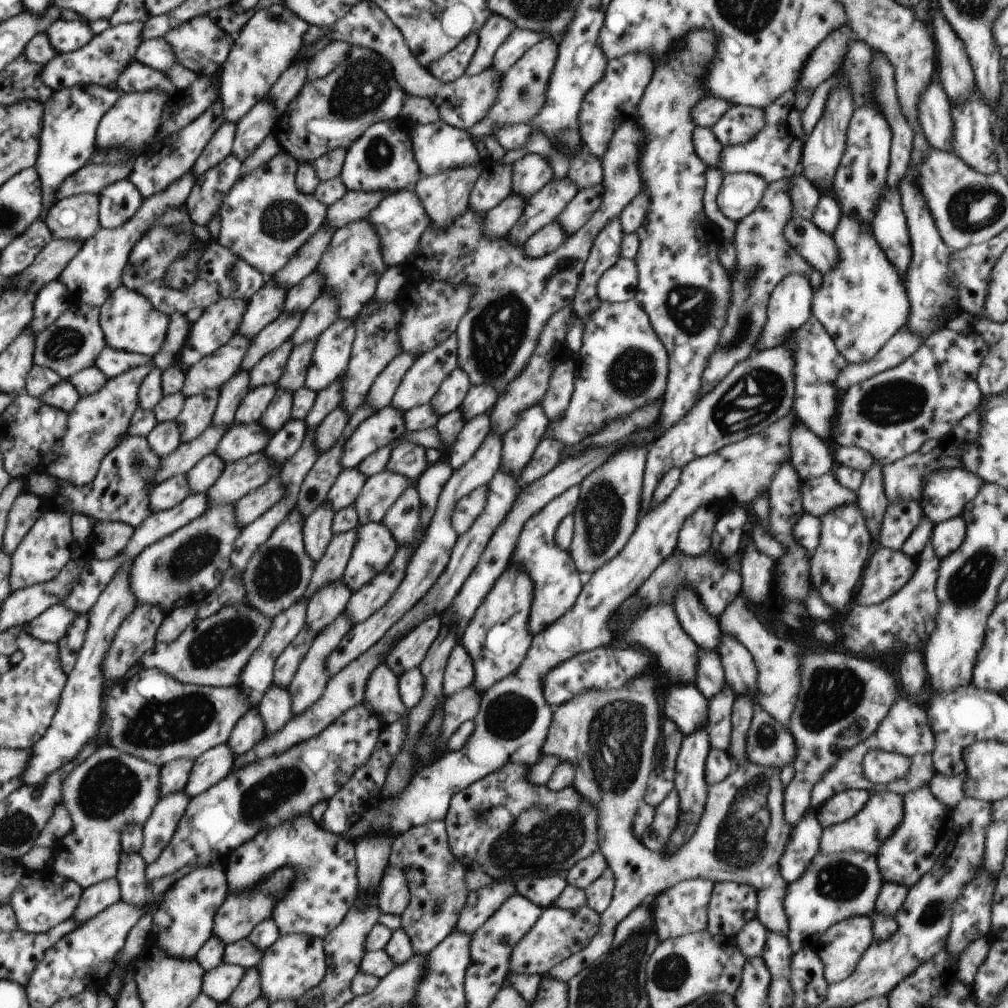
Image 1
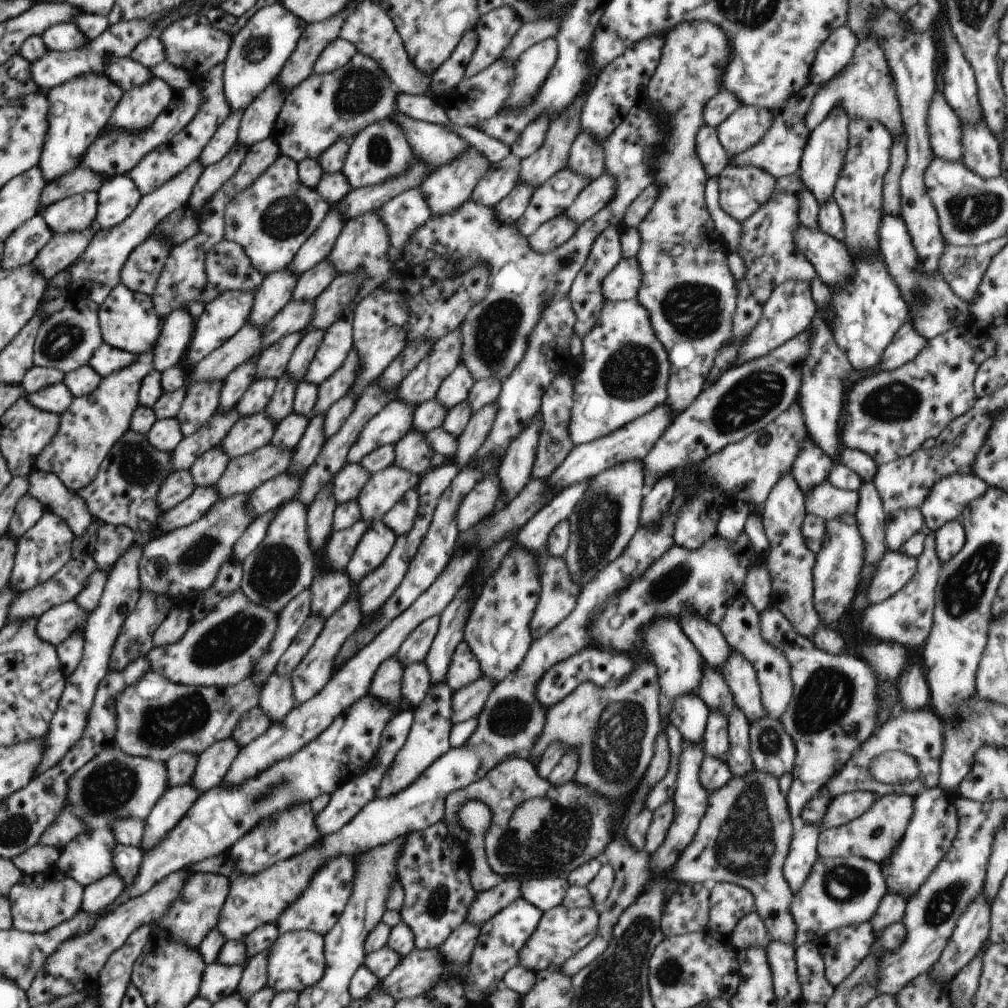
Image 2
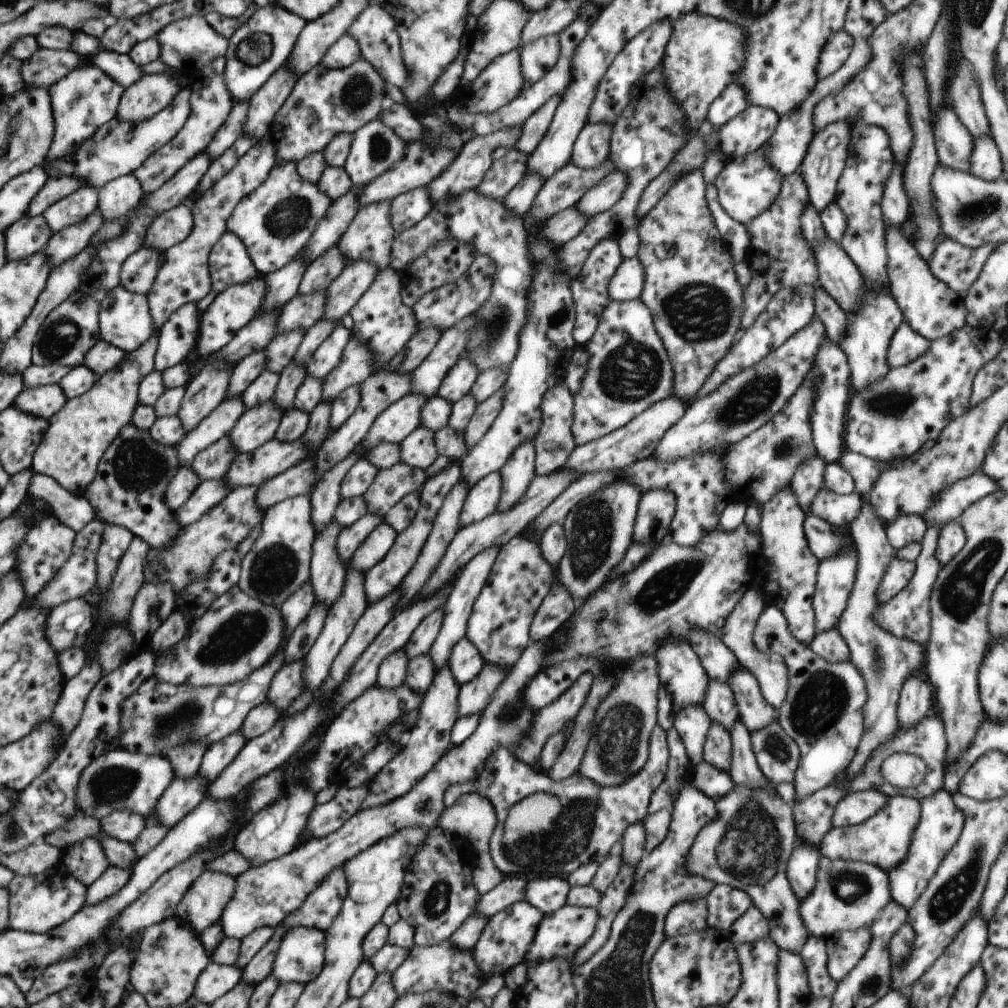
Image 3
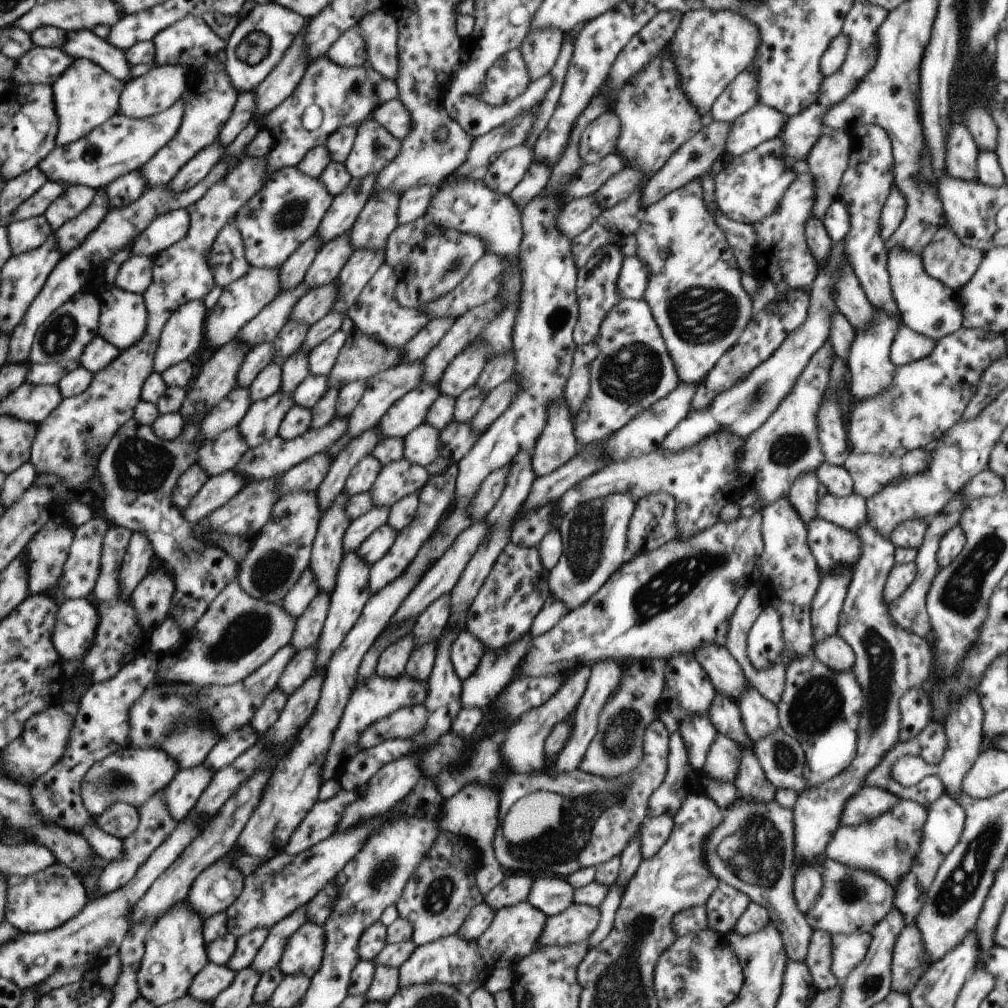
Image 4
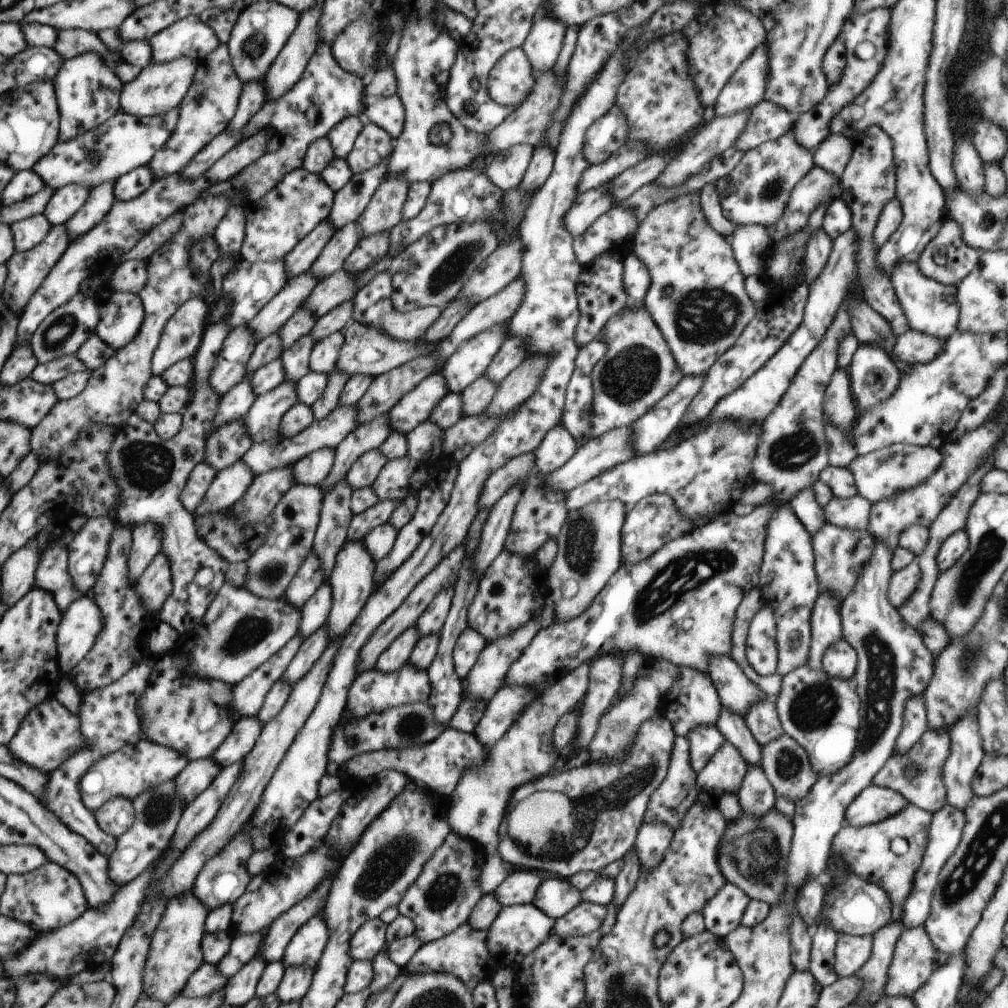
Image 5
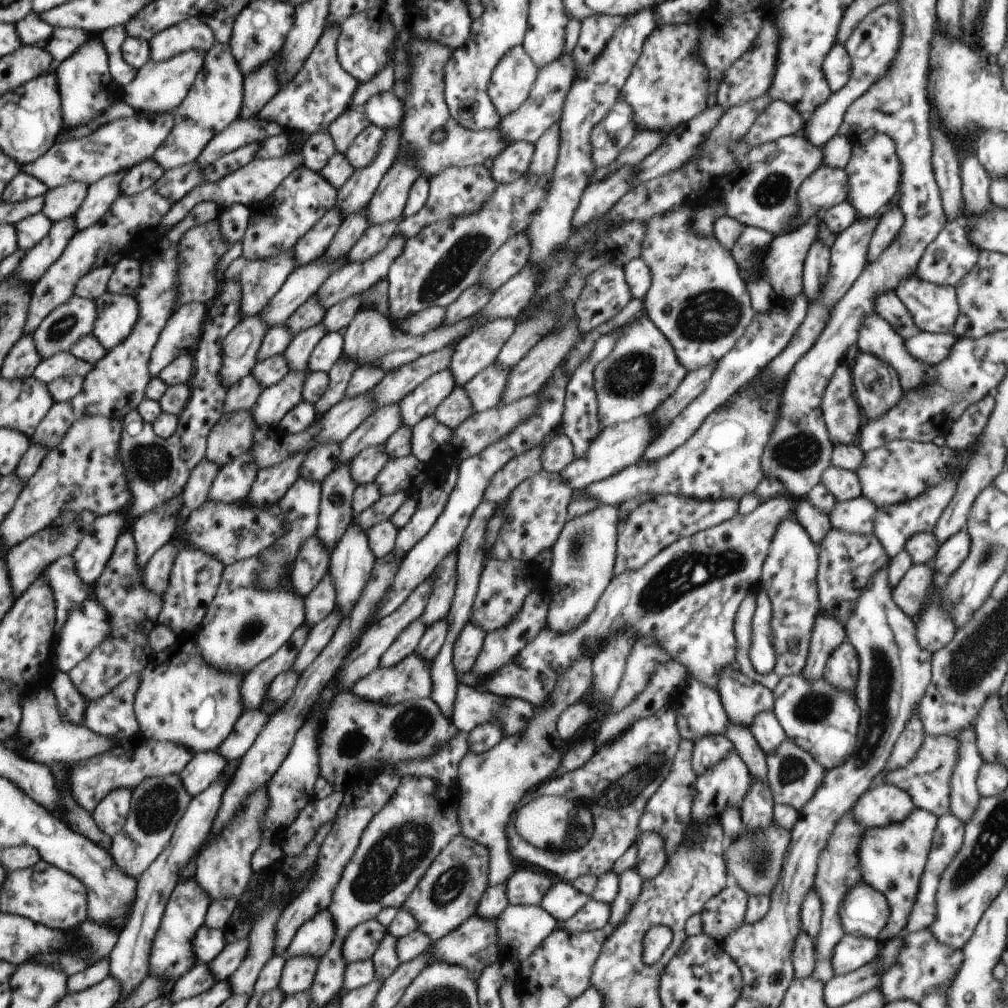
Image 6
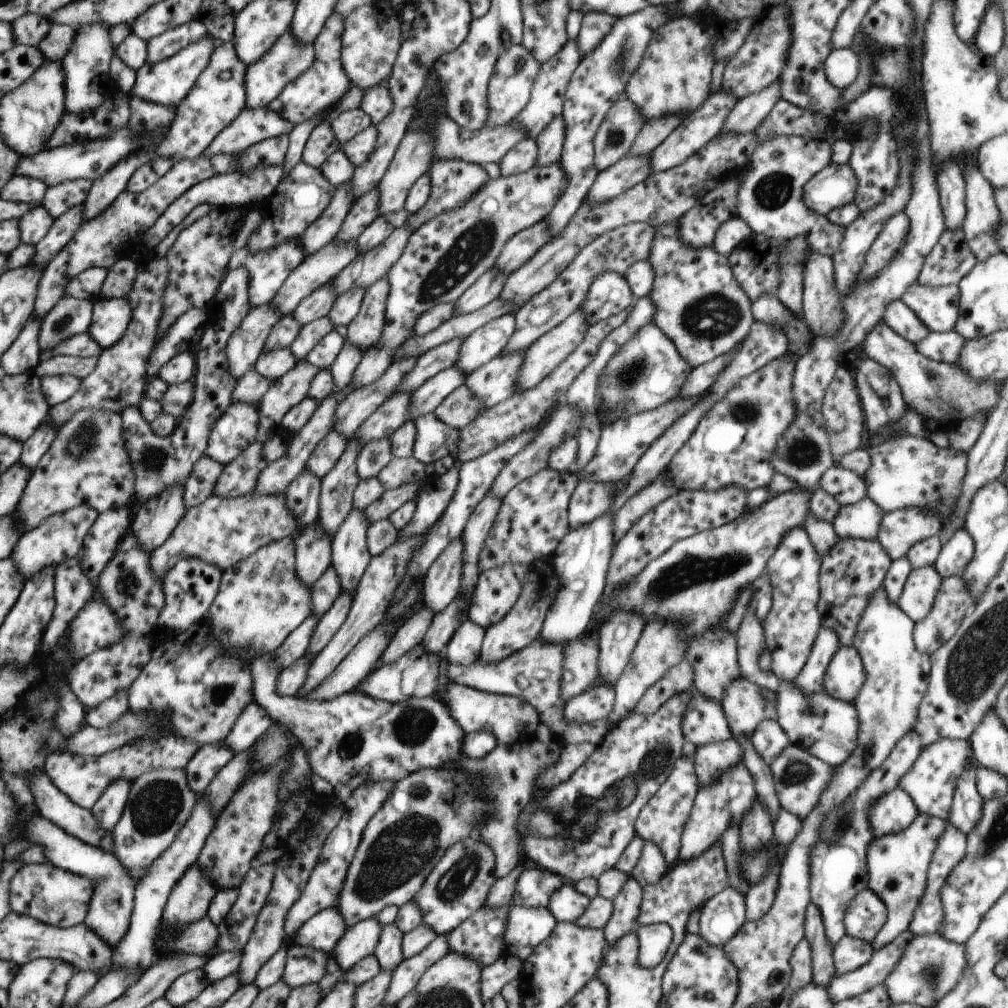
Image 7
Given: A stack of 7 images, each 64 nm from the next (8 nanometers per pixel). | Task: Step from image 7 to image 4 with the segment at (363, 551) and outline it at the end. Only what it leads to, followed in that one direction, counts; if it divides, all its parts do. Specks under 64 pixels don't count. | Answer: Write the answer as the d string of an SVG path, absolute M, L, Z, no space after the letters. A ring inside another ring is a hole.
M350 552L343 556L343 560L337 575L337 584L334 593L331 594L327 618L321 631L317 645L315 646L315 670L326 669L333 653L342 645L348 632L352 630L358 621L367 600L369 592L369 565L366 565L358 556L357 552Z

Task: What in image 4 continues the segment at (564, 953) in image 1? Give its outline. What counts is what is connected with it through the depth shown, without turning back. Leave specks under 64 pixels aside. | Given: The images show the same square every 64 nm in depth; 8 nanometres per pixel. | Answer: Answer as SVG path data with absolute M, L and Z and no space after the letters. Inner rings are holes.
M573 903L566 911L547 918L535 950L588 941L599 924L600 916L598 907Z

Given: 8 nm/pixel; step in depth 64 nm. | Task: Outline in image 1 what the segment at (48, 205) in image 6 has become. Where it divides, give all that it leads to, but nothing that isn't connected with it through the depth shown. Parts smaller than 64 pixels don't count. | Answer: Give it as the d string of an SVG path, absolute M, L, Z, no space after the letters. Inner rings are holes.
M90 193L57 200L46 212L46 222L54 239L86 242L100 228L98 196Z

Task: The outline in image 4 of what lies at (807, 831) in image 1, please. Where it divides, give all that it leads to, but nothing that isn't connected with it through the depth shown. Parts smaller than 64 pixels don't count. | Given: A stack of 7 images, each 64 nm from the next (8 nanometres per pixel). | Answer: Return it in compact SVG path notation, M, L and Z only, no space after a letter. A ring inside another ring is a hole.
M804 863L796 870L793 877L794 895L797 906L806 913L821 892L822 880L816 867L807 867Z

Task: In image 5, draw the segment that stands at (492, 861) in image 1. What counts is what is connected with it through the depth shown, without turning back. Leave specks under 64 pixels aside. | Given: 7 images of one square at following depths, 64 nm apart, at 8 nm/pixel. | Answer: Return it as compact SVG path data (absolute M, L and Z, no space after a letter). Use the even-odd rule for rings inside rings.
M662 710L654 717L644 720L636 738L632 742L630 752L626 754L622 764L602 764L602 762L588 761L580 768L562 770L560 774L548 774L534 782L526 782L512 792L510 808L538 790L556 790L566 794L572 802L572 820L574 826L564 830L564 836L554 836L542 848L524 846L514 842L508 836L505 820L500 825L498 836L498 852L502 860L511 870L532 870L534 872L550 872L560 874L560 878L569 879L579 872L596 872L600 875L602 870L622 859L623 856L635 848L635 840L640 830L648 801L652 793L662 784L668 774L670 757L674 748L676 734L672 722L663 716ZM449 726L430 744L422 744L422 746L412 744L412 746L398 748L398 750L386 748L386 750L380 750L380 752L368 752L368 754L360 754L360 756L352 758L346 766L348 774L342 780L342 784L345 786L347 781L356 779L356 776L364 780L366 777L377 775L381 770L398 770L398 772L406 774L412 781L420 782L422 780L422 782L427 782L434 793L448 796L452 795L452 792L458 786L464 770L474 768L478 764L484 764L486 750L488 748L480 746L480 742L478 742L474 733L460 732ZM586 796L592 796L584 800ZM582 798L582 800L580 800Z

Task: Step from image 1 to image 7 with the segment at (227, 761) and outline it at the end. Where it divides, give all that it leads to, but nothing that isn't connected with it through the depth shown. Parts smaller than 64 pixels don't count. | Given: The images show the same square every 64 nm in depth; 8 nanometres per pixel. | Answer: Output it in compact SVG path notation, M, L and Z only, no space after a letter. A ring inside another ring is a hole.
M255 700L243 711L242 716L235 722L234 728L231 730L232 738L226 740L226 746L234 752L240 754L252 748L254 744L273 723L273 718L264 710Z

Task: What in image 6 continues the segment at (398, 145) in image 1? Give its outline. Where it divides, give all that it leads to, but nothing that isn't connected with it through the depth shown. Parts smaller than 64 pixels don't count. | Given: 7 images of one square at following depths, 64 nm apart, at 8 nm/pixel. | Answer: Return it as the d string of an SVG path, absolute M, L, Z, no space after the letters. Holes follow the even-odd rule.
M370 124L352 140L345 156L353 169L366 168L372 164L382 146L382 138L384 129Z

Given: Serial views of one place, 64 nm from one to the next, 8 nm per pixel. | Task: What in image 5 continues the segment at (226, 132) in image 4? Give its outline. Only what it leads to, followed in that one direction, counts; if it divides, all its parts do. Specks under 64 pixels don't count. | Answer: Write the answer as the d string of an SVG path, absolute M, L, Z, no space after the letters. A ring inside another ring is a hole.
M265 78L258 82L248 82L243 85L243 96L239 100L239 108L236 109L235 117L232 118L231 124L227 130L230 133L240 132L247 126L252 117L264 106L266 102L266 90L264 90Z

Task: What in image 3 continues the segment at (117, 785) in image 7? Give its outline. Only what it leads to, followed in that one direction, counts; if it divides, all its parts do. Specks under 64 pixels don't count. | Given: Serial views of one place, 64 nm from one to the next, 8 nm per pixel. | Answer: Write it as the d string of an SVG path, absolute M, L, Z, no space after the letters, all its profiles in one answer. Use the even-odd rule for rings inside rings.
M118 810L103 818L101 831L121 842L136 843L145 830L146 820L142 815L128 810Z

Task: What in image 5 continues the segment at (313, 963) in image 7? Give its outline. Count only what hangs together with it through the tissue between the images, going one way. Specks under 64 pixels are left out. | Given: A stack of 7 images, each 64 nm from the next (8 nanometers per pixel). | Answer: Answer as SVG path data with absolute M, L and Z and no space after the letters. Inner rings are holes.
M288 966L275 992L280 1003L302 1000L310 988L314 968L310 966Z

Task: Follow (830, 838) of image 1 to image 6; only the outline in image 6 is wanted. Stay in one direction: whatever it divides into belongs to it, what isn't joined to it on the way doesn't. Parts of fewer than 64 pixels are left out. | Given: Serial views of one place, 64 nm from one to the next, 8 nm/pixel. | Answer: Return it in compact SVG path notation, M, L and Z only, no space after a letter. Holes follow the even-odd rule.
M914 807L904 822L890 824L886 828L867 828L860 838L860 846L858 846L860 874L874 890L884 894L890 905L888 922L876 938L878 943L891 941L896 935L900 935L908 924L912 906L918 896L920 876L924 874L928 854L932 850L932 838L934 838L936 824L938 824L937 816Z

